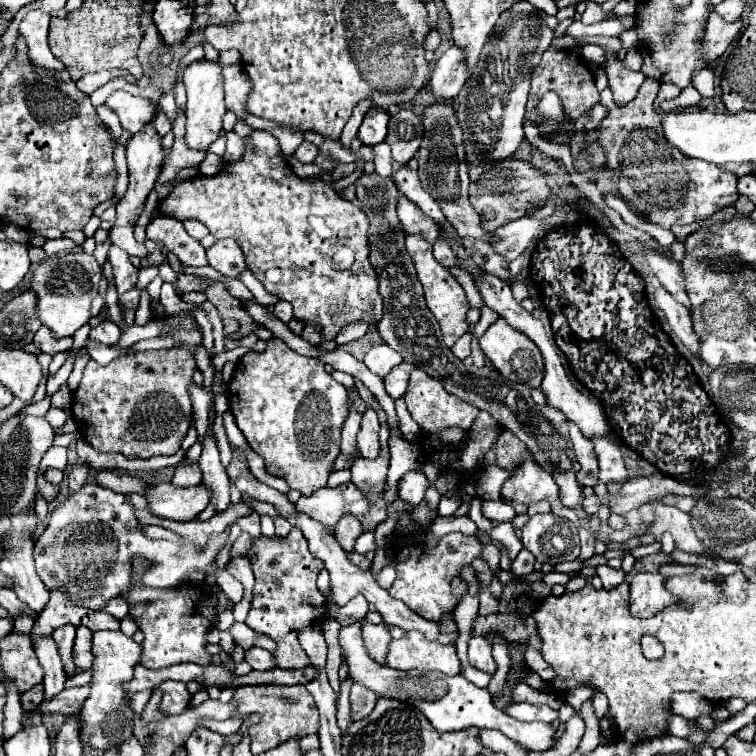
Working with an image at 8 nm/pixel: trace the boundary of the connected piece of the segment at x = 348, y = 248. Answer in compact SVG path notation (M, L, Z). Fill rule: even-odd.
M253 130L245 154L215 176L191 178L173 186L171 194L161 200L159 212L175 220L199 220L217 238L233 238L243 254L247 268L259 278L267 292L293 306L293 316L309 326L317 326L325 342L335 340L337 334L353 322L367 322L377 326L383 318L383 298L379 294L379 274L369 262L369 218L367 214L341 200L335 190L321 178L299 178L289 168L279 140L267 130Z

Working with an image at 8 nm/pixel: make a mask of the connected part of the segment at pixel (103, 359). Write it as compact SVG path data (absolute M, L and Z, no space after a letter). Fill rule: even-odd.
M87 342L87 350L89 350L89 356L97 362L97 364L101 364L101 366L105 366L107 362L111 362L113 358L117 358L117 356L121 356L121 354L125 354L125 350L117 350L117 348L109 348L109 346L105 346L105 344L99 344L99 342Z

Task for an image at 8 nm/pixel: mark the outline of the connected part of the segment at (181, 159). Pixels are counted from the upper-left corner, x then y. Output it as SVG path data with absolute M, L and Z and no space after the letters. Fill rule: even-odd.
M177 108L177 116L173 122L172 131L174 144L163 161L161 176L157 183L164 184L174 179L179 170L188 167L198 167L208 151L194 151L187 148L184 141L186 117L181 108Z

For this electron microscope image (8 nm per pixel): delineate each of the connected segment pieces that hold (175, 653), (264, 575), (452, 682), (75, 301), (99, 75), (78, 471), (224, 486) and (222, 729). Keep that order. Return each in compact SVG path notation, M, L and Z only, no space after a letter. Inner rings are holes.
M133 558L133 574L131 574L131 586L127 592L121 594L121 598L129 604L129 616L137 622L139 630L145 634L143 640L143 654L141 654L141 666L149 670L161 670L171 664L181 662L193 662L201 666L211 664L211 654L207 652L207 632L215 628L217 616L233 608L233 602L223 592L209 592L207 584L181 584L171 588L149 588L141 584L141 576L145 570L149 570L149 562L145 558ZM209 598L217 598L217 606L209 606Z
M293 528L285 538L267 538L259 536L253 540L251 548L251 564L255 574L255 588L253 588L253 602L245 624L259 632L267 634L275 640L277 650L273 656L277 658L279 668L305 668L309 666L309 658L297 642L297 632L303 626L315 624L321 616L323 620L329 616L325 598L317 592L315 580L323 562L315 558L307 548L307 538L299 528Z
M357 624L341 626L339 646L341 646L341 652L343 652L341 654L343 662L347 662L347 666L349 666L349 678L355 684L361 684L361 686L369 688L377 696L395 698L395 700L401 700L401 702L407 702L407 704L415 706L417 710L421 710L425 714L425 718L433 724L433 728L437 732L465 730L465 728L475 726L475 728L499 730L507 738L511 738L511 740L515 740L521 746L527 746L531 750L547 750L553 744L555 730L549 724L543 724L543 722L529 722L527 724L527 722L519 722L519 720L503 714L499 708L493 706L489 690L477 688L475 684L471 684L461 674L445 676L441 672L419 672L419 670L403 672L403 670L395 670L395 668L389 668L385 664L375 662L369 656L367 648L361 640L361 628Z
M65 254L61 258L49 256L47 260L43 260L37 266L37 270L33 272L33 280L31 280L31 288L37 292L37 298L39 298L39 320L41 320L41 324L49 326L55 336L73 336L91 318L89 304L99 294L101 278L103 278L101 266L95 260L95 256L91 256L91 254Z
M101 70L101 72L95 72L95 74L85 74L81 80L77 80L77 86L85 94L91 94L93 90L101 88L103 84L107 84L109 80L115 80L115 78L125 78L129 84L135 84L137 82L135 76L121 74L121 70Z
M81 464L73 466L73 470L67 474L67 480L69 480L69 496L75 494L79 490L79 486L85 484L87 474L89 474L89 468L87 466L81 466Z
M207 430L201 444L203 444L203 454L199 458L199 468L203 472L201 484L209 490L211 502L215 502L215 506L219 506L219 512L223 512L229 506L229 478L219 462L219 452L211 430Z
M245 716L243 718L235 718L235 720L223 720L223 722L215 722L215 720L201 720L201 726L205 728L211 728L223 736L229 736L229 734L235 734L235 730L241 728Z

